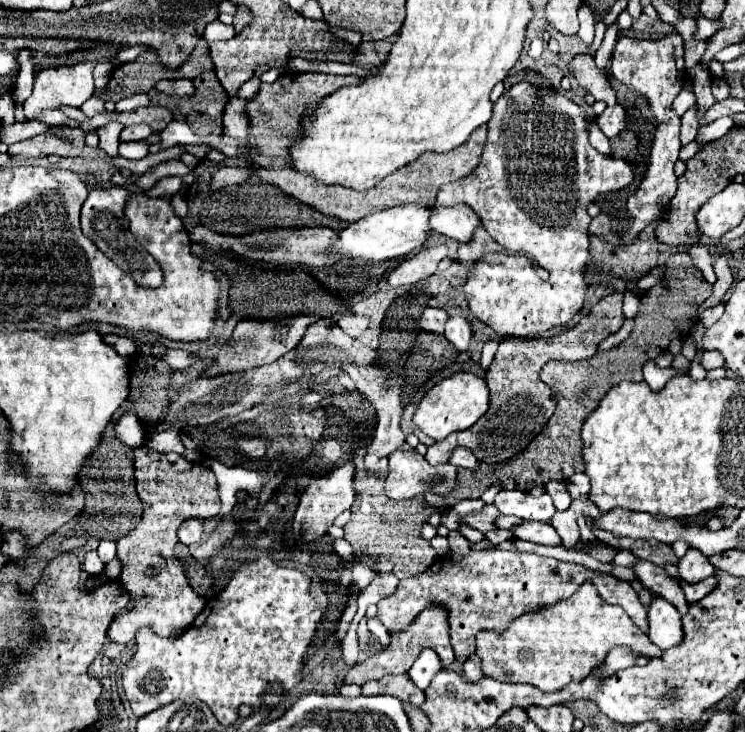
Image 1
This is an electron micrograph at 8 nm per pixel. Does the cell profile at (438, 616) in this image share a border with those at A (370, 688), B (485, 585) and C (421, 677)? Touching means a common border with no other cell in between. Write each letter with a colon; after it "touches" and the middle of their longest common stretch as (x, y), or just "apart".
A: touches (384, 676)
B: touches (447, 621)
C: touches (420, 653)

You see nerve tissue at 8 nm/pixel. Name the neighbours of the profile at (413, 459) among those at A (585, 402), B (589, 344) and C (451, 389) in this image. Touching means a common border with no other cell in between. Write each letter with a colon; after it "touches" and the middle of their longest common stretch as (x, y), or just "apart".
A: touches (456, 484)
B: touches (434, 465)
C: apart

